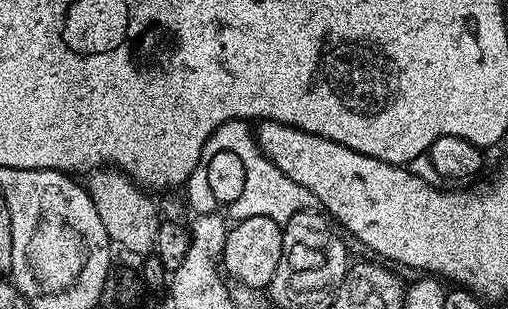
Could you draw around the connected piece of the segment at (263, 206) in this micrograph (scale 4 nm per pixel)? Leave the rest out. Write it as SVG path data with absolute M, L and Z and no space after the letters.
M230 119L217 125L217 129L209 137L209 141L205 141L203 153L204 156L209 157L213 153L222 151L237 153L237 157L241 157L245 165L245 193L241 193L241 197L237 197L237 201L229 204L232 220L269 217L282 225L289 221L289 217L293 217L293 213L301 213L312 206L313 196L309 189L305 185L293 181L293 177L281 173L281 169L277 169L277 165L273 165L271 158L260 149L256 132L248 120Z

